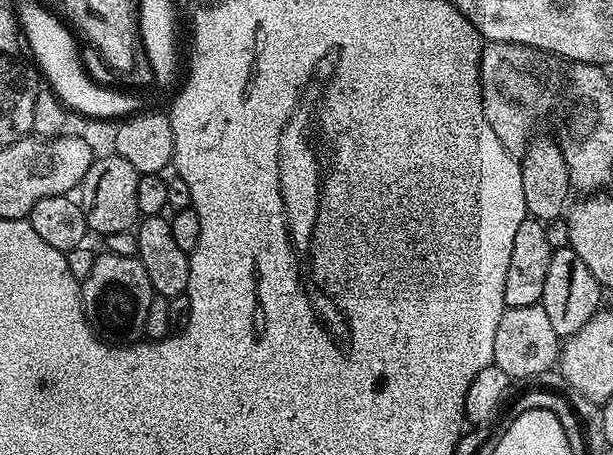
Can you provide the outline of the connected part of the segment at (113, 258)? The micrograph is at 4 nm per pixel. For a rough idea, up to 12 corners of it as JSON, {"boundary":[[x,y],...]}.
{"boundary":[[102,254],[85,318],[114,345],[144,336],[155,294],[136,257]]}

